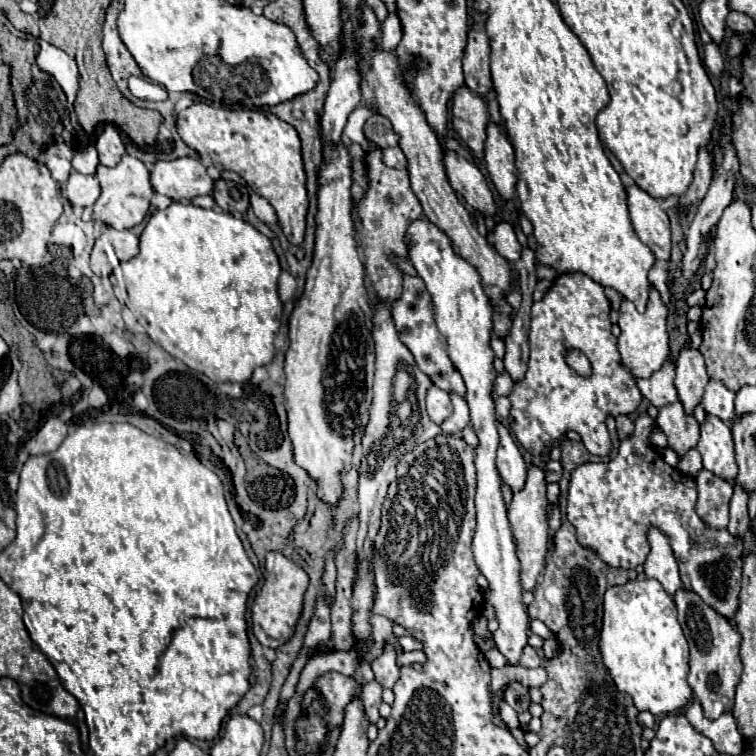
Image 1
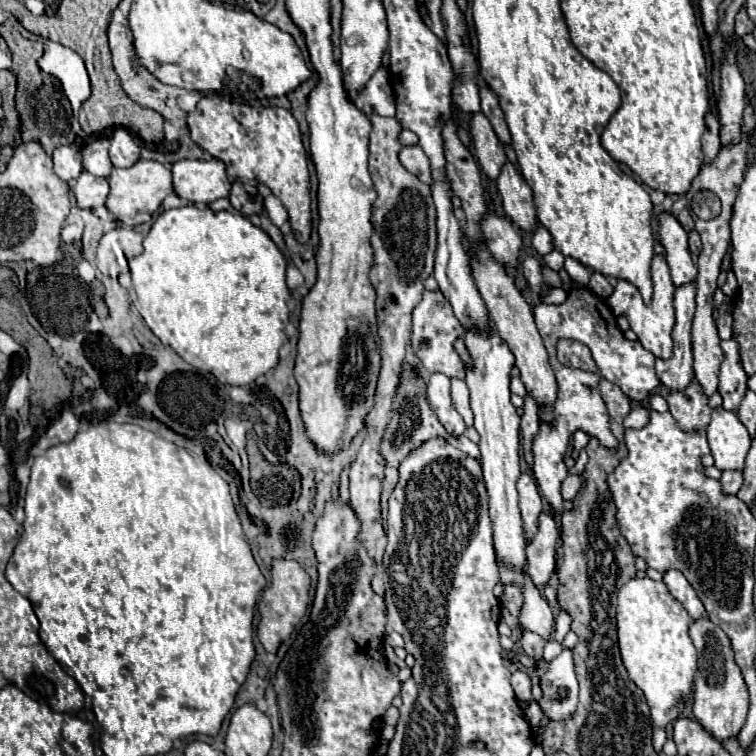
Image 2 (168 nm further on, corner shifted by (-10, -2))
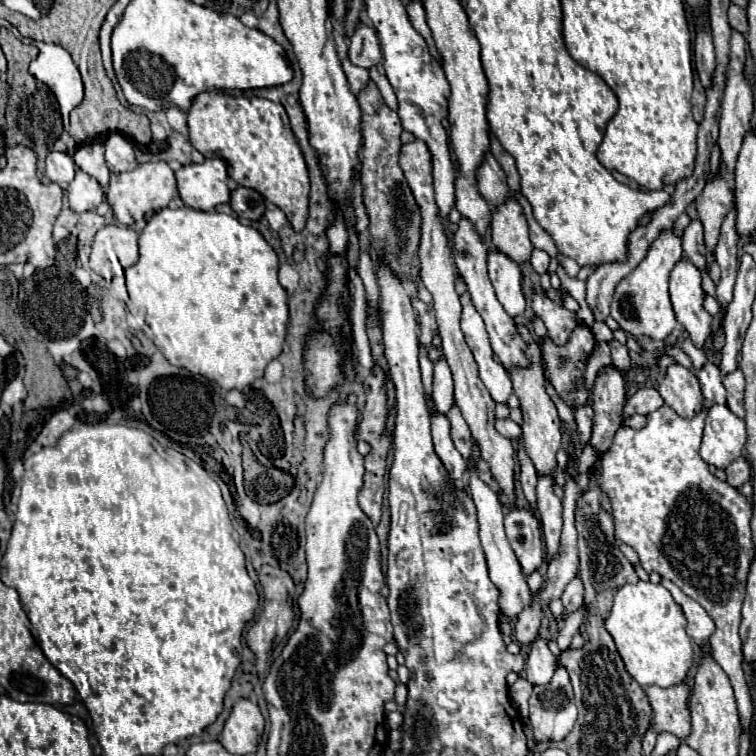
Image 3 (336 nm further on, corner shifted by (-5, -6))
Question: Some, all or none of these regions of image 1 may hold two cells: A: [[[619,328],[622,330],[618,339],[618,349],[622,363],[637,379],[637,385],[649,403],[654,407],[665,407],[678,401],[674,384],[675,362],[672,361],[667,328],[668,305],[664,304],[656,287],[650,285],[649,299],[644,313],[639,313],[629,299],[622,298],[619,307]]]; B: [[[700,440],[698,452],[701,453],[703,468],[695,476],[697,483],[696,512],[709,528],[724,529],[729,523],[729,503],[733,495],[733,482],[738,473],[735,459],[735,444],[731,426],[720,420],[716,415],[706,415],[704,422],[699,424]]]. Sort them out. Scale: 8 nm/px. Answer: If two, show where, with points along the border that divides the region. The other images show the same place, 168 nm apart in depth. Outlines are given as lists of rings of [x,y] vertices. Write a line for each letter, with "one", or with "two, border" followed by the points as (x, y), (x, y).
A: two, border (669, 355), (660, 368), (649, 376), (640, 377), (637, 380)
B: two, border (703, 468), (705, 467), (732, 482)

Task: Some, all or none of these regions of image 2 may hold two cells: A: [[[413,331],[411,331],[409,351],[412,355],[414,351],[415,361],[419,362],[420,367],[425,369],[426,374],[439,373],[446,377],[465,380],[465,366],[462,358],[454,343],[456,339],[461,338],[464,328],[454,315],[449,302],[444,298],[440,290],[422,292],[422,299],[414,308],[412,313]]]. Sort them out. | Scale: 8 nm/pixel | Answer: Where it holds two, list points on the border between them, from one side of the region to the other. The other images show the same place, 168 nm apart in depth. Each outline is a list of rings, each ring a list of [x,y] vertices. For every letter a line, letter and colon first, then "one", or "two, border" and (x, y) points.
A: one

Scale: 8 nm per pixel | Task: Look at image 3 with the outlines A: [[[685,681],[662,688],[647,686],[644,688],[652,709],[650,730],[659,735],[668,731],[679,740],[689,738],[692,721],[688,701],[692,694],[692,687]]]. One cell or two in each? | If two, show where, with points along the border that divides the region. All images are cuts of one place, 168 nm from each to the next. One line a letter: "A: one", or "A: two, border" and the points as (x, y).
A: one

